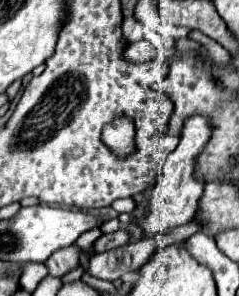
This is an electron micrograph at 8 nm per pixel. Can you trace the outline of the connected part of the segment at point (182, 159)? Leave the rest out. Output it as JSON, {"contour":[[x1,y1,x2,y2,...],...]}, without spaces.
{"contour":[[192,115,184,123,180,145,166,157,166,163,160,171,158,181,156,181,158,193,150,199,148,207,144,209,144,215,138,217,138,227,144,231,144,237,166,235,170,229,192,221,196,207,198,207,198,199,202,195,202,187,204,187,204,183,198,183,194,179,194,159,202,151,202,147,206,145,208,139,210,139,208,119,204,115]]}

